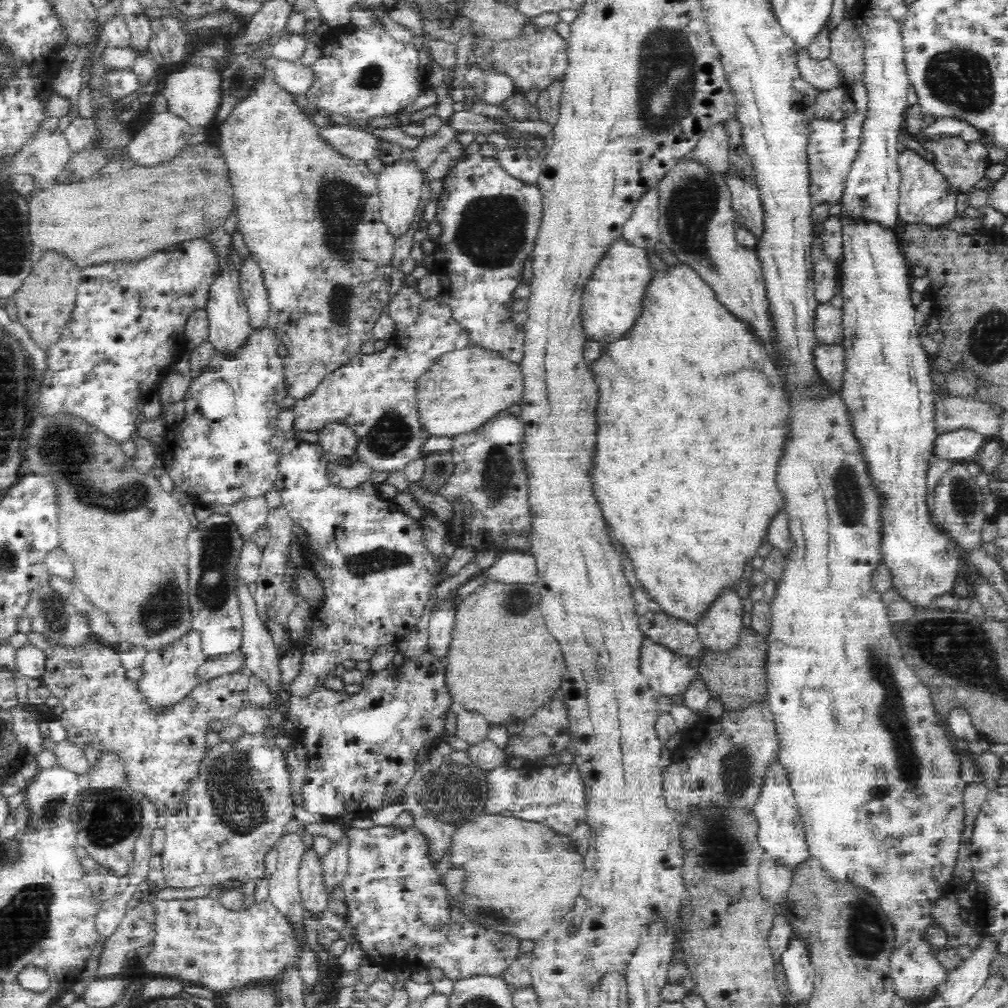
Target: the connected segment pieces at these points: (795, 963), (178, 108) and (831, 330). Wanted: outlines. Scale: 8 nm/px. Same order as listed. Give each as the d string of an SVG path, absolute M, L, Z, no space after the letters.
M795 936L788 950L781 954L780 966L784 969L790 988L789 1000L796 1006L808 1005L814 990L815 972L810 964L806 946L796 940Z
M186 64L181 70L164 74L161 94L167 98L168 110L188 121L196 131L216 122L216 113L221 104L220 86L217 69Z
M819 303L815 310L815 337L818 345L842 345L842 309Z

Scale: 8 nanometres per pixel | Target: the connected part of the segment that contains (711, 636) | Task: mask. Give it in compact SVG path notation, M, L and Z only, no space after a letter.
M728 586L693 622L702 644L714 650L732 649L742 629L743 606L736 588Z

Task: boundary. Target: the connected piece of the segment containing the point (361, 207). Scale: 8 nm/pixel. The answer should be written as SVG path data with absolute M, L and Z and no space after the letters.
M268 76L264 78L262 84L255 88L255 91L239 102L236 108L229 114L229 117L219 123L220 142L218 150L226 160L230 180L232 180L232 190L234 190L235 204L237 207L237 228L243 234L243 240L248 247L249 254L262 267L265 285L269 296L269 324L278 333L280 340L287 347L288 355L283 358L285 387L287 396L301 400L312 394L320 381L328 374L340 366L344 366L350 358L358 355L360 346L370 340L374 322L378 316L389 306L389 277L392 272L392 255L394 254L394 236L389 226L383 221L379 211L379 195L376 186L376 175L368 169L366 162L356 161L343 157L336 153L330 145L326 145L318 133L316 127L308 119L298 105L293 102L293 97L282 88L277 87Z

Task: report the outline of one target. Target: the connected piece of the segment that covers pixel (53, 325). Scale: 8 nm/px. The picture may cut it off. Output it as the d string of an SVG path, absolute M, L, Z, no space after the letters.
M46 253L33 265L32 274L15 292L15 306L19 322L26 328L38 348L47 352L60 340L62 330L71 321L76 308L81 283L76 265L56 253Z

